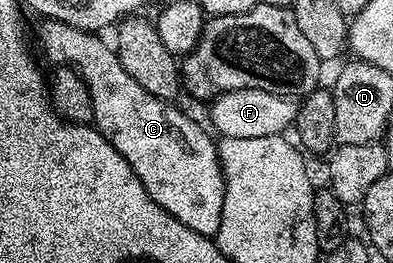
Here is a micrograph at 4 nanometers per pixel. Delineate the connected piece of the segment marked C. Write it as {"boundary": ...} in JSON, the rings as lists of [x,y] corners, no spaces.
{"boundary":[[[43,18],[42,24],[38,27],[38,43],[42,46],[42,51],[54,63],[66,63],[62,65],[72,65],[73,70],[77,72],[83,83],[90,89],[90,104],[94,110],[92,120],[93,126],[97,127],[98,132],[108,139],[116,150],[120,153],[120,157],[124,157],[124,161],[128,161],[128,165],[132,165],[132,169],[136,173],[136,177],[140,177],[140,181],[144,185],[144,189],[152,197],[152,201],[156,201],[156,205],[160,205],[168,213],[172,213],[172,217],[176,217],[178,221],[184,225],[188,225],[190,229],[196,233],[207,237],[217,236],[220,229],[220,221],[222,220],[222,205],[224,193],[226,192],[225,180],[222,178],[222,164],[218,161],[218,143],[210,140],[211,132],[205,126],[201,127],[194,119],[189,119],[184,112],[178,107],[173,107],[170,103],[165,103],[165,98],[153,95],[148,89],[144,89],[144,85],[140,85],[140,81],[136,81],[128,73],[128,69],[124,69],[124,65],[120,65],[118,60],[118,52],[113,46],[110,47],[104,40],[93,31],[81,31],[79,27],[74,27],[71,23],[62,23],[59,19]]]}

